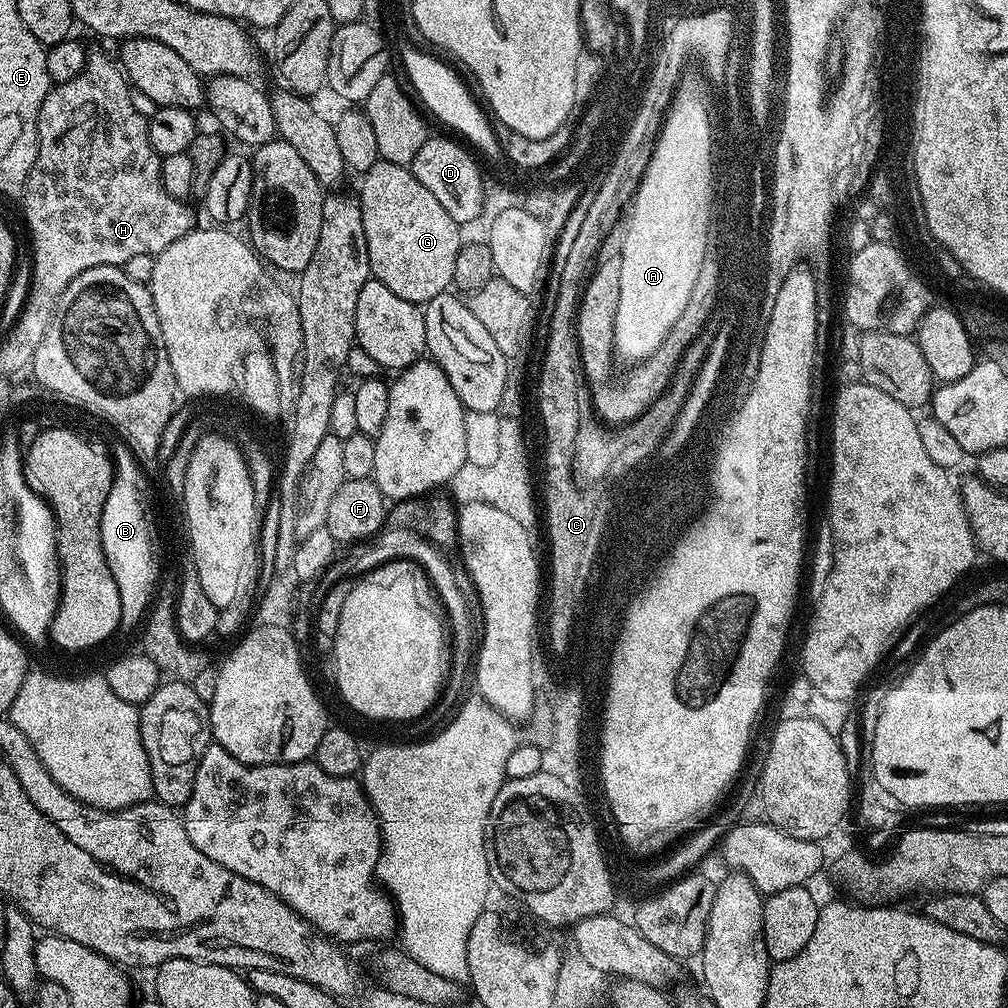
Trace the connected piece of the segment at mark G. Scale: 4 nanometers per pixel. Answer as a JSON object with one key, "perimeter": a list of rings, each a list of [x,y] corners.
{"perimeter":[[[377,160],[370,170],[360,177],[360,196],[358,203],[362,214],[362,226],[366,230],[366,250],[371,275],[382,281],[398,298],[406,298],[406,302],[421,306],[430,303],[438,294],[449,291],[453,287],[454,258],[458,258],[458,250],[462,247],[460,240],[461,225],[456,223],[446,210],[442,210],[442,202],[418,182],[411,167],[392,164],[389,160]]]}

